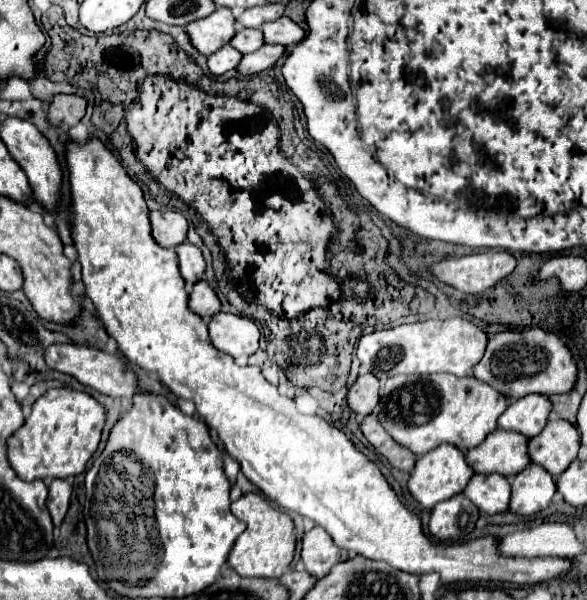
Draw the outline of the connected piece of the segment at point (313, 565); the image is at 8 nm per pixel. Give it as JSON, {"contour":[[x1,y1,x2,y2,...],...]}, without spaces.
{"contour":[[316,526,302,540,302,560,314,578,322,578,326,572,330,572,330,568,334,568,334,564,340,564,344,558,340,548,334,546,330,534]]}

